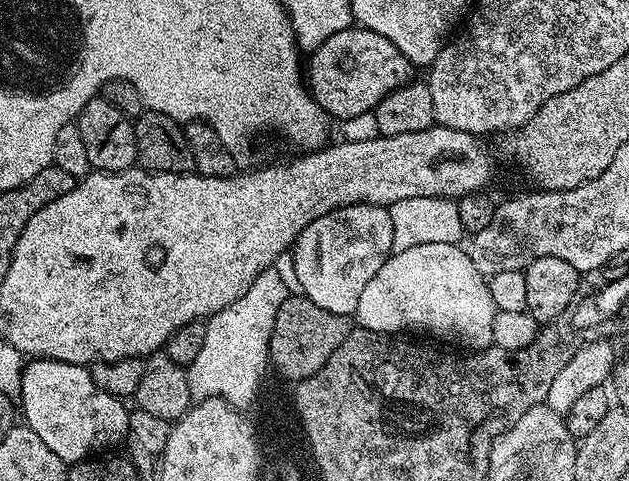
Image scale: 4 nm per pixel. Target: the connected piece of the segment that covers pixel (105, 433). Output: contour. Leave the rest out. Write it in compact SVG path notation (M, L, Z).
M34 358L24 363L21 371L21 393L19 395L19 414L23 419L24 425L31 428L31 432L35 432L35 436L39 436L39 440L43 440L43 444L47 444L47 448L51 448L51 452L55 452L55 456L59 456L59 460L63 460L67 464L75 462L84 462L92 459L94 456L100 455L102 452L109 452L112 446L117 446L126 441L129 437L129 415L130 411L125 410L126 403L122 399L111 396L111 392L103 392L103 388L99 388L99 384L95 384L95 380L91 376L91 372L84 366L76 366L75 364L67 364L59 360L51 360L50 358Z

